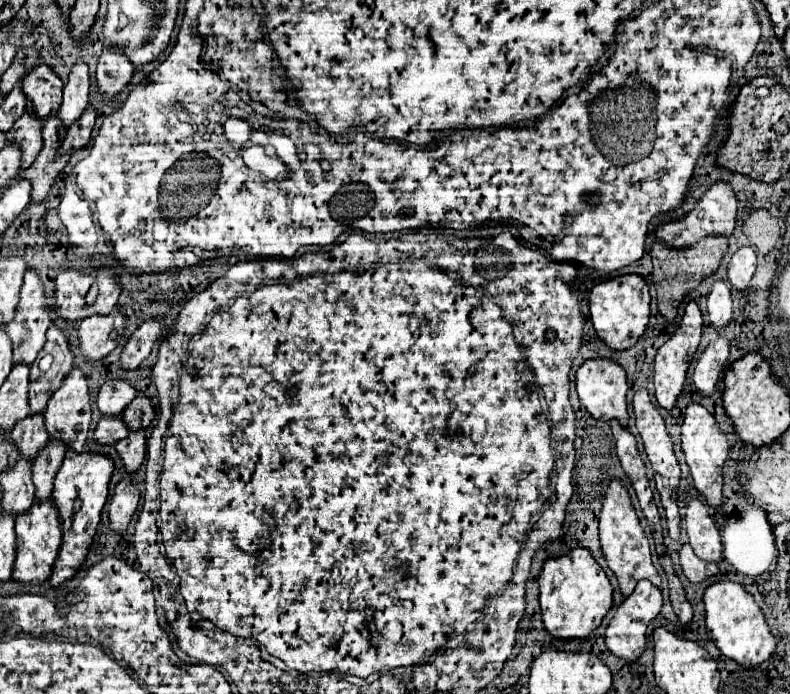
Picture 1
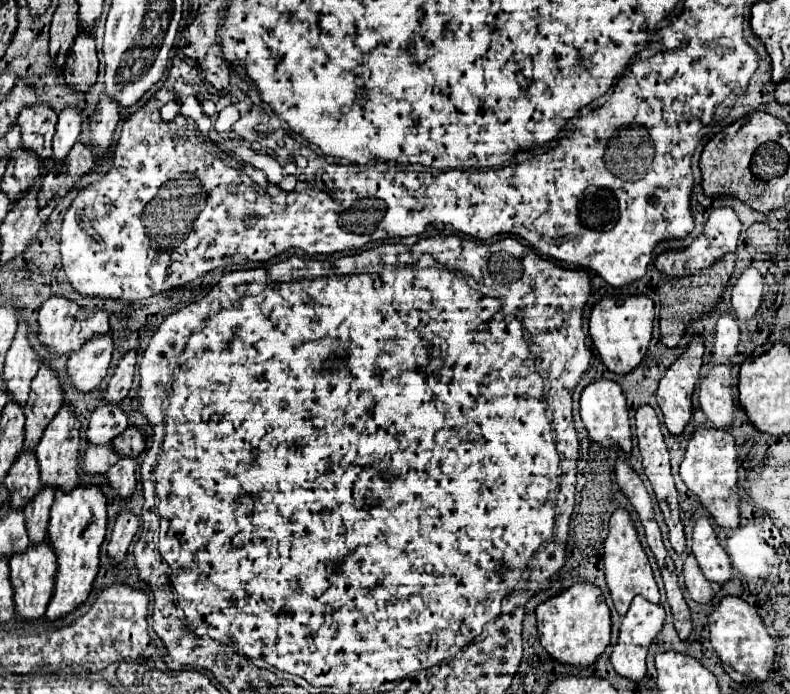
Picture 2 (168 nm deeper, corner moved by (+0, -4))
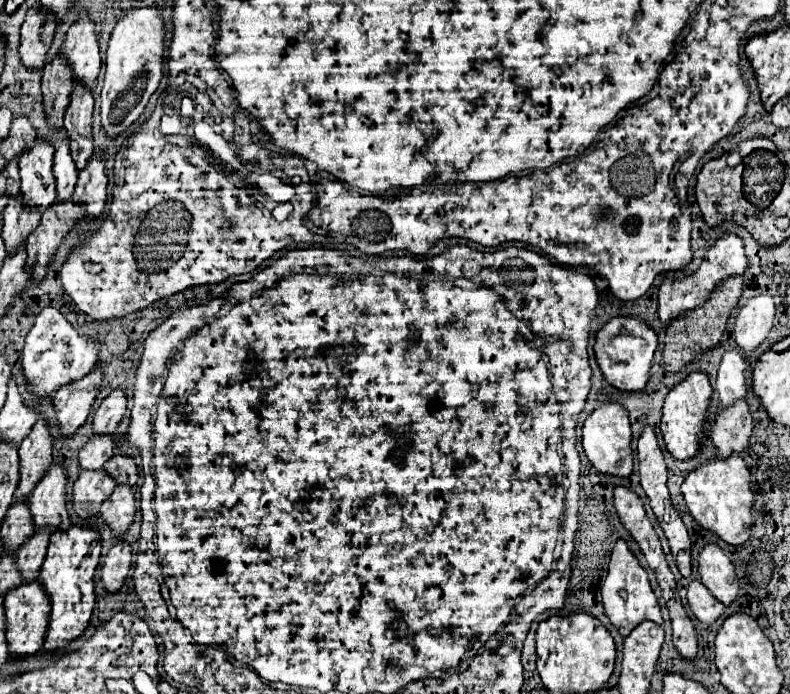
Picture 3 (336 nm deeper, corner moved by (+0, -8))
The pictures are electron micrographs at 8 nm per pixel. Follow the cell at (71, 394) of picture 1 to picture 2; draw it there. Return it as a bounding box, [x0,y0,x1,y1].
[35,403,81,489]

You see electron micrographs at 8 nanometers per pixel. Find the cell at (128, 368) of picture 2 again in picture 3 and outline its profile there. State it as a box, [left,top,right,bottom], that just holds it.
[93,389,127,435]

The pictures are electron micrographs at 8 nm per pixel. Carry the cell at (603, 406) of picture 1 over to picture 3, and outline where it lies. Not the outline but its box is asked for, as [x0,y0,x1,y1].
[583,403,633,477]

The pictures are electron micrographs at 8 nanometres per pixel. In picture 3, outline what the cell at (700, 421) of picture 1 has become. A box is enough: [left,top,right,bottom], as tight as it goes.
[681,453,753,545]

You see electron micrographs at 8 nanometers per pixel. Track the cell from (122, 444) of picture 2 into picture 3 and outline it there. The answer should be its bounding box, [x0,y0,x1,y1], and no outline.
[105,455,139,485]

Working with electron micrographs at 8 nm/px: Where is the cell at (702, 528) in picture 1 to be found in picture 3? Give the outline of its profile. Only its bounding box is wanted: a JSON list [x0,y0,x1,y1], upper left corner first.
[699,543,739,605]

